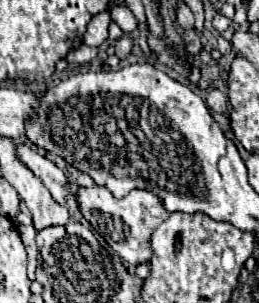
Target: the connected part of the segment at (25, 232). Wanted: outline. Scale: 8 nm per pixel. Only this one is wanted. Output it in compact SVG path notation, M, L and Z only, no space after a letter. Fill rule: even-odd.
M20 225L17 229L22 242L24 242L24 248L28 252L28 278L34 280L34 270L36 270L38 264L38 248L35 241L36 230L33 225Z

